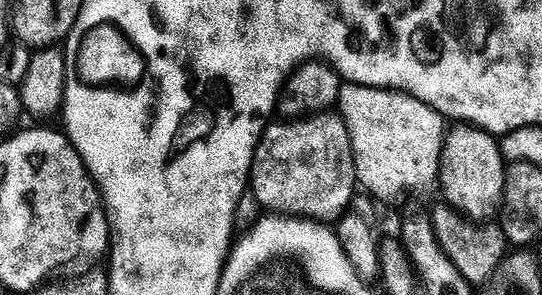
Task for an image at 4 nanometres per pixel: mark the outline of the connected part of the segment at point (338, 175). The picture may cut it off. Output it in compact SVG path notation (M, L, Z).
M321 114L279 123L269 123L256 148L250 196L268 211L265 213L280 218L339 221L349 211L352 187L355 189L358 184L352 143L343 118L338 114Z

